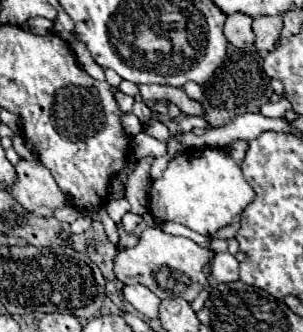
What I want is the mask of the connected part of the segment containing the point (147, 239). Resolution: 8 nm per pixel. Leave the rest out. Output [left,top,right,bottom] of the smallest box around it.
[113,228,213,302]

